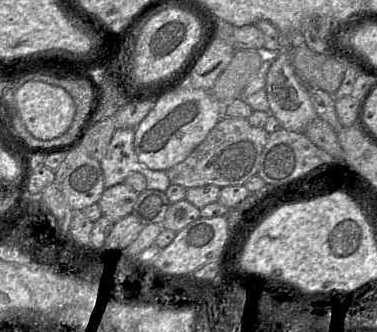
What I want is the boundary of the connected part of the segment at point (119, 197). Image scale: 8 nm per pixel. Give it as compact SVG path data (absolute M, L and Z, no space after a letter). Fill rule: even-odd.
M119 183L105 188L97 204L100 207L102 216L115 223L131 214L138 194L125 183Z

